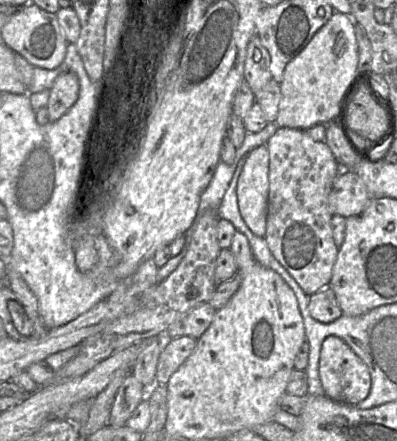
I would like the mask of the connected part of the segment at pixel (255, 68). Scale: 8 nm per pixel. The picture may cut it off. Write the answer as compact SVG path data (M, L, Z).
M256 34L247 45L243 75L254 94L272 79L269 65L270 55Z

